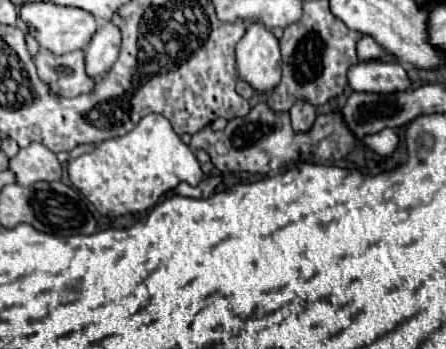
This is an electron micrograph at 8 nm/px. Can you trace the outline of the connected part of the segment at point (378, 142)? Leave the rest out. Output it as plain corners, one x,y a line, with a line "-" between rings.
385,127
379,133
365,135
363,137
363,145
373,149
379,155
391,155
397,149
397,145
399,145
399,137
389,127

